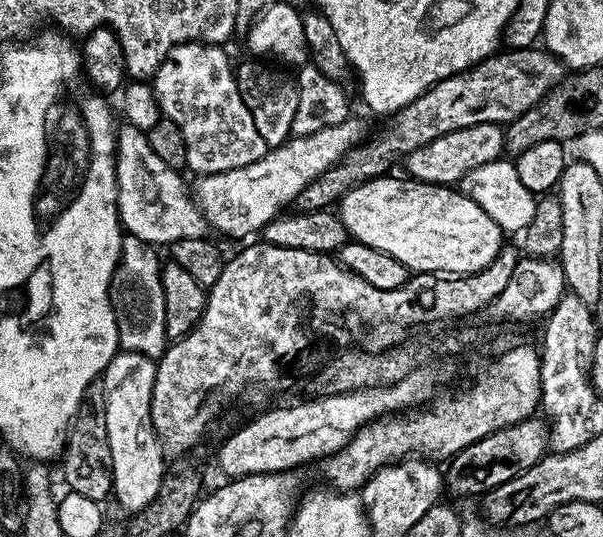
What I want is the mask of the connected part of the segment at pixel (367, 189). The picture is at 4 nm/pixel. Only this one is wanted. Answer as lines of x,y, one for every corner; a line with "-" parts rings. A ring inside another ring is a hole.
369,179
363,185
351,189
339,201
339,214
346,232
356,242
371,245
371,249
379,249
395,261
403,261
403,265
413,273
448,273
453,277
470,275
495,261
503,246
503,232
475,201
471,201
460,190
440,183
420,183
417,179

